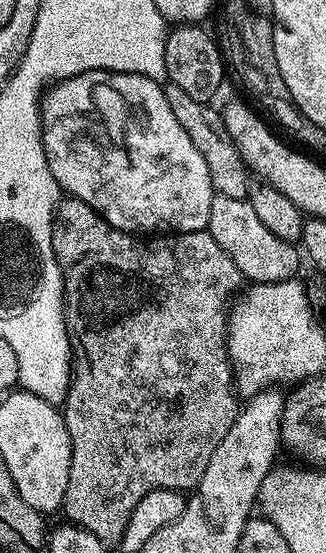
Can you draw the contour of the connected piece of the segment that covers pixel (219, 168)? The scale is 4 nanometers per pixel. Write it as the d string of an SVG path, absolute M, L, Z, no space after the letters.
M166 83L164 90L167 102L171 102L171 111L175 113L179 126L183 126L183 130L187 130L191 142L195 142L195 150L199 150L199 154L203 154L203 162L207 162L207 174L211 174L214 193L227 198L246 199L251 187L251 174L231 138L231 134L227 134L227 130L223 126L220 111L216 107L213 109L212 103L195 102L195 98L191 98L174 84Z

